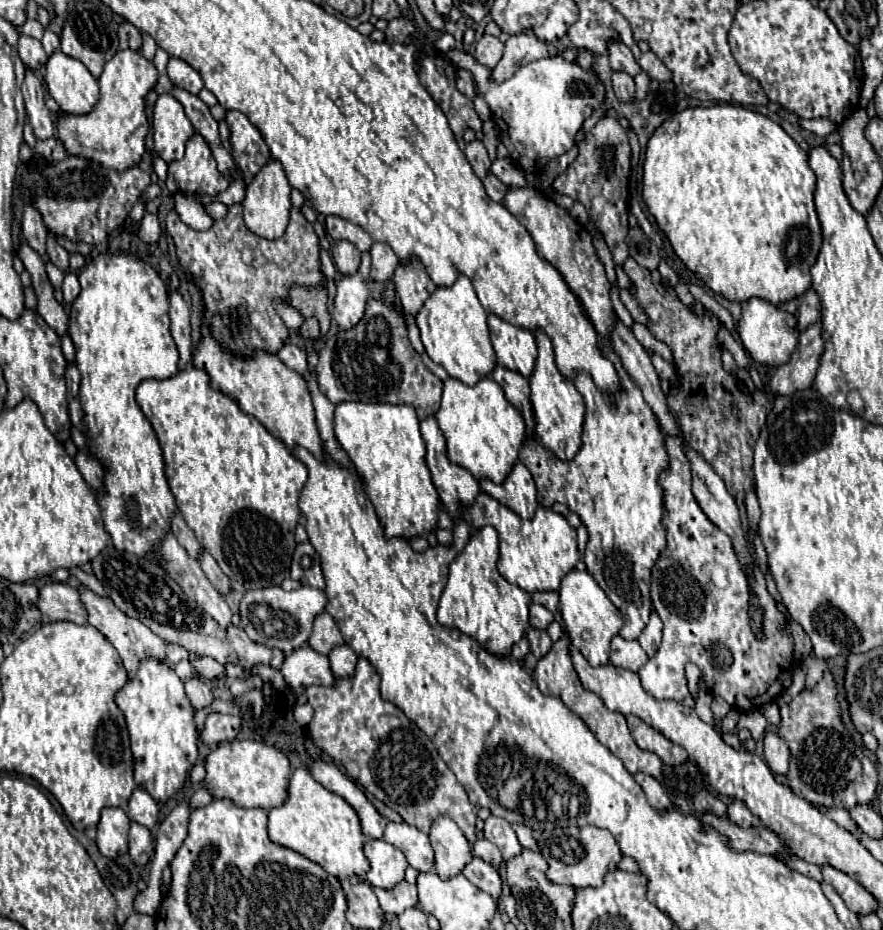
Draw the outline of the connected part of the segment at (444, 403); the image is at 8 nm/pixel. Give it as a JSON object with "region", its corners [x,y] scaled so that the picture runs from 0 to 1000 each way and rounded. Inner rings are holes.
{"region":[[[547,405],[536,416],[518,408],[506,408],[502,412],[499,438],[493,448],[506,472],[506,489],[511,498],[529,504],[540,517],[554,515],[561,522],[572,517],[592,478],[595,455],[588,442],[572,429],[570,418],[556,405]]]}

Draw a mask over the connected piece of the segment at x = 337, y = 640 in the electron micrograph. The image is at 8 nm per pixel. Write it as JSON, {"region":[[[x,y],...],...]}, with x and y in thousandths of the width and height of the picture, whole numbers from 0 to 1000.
{"region":[[[368,657],[361,659],[361,661],[357,663],[354,681],[352,681],[352,685],[350,685],[352,698],[361,700],[364,704],[370,704],[379,694],[386,694],[386,691],[388,691],[386,678],[382,676],[379,668],[375,666],[375,661],[370,661]]]}

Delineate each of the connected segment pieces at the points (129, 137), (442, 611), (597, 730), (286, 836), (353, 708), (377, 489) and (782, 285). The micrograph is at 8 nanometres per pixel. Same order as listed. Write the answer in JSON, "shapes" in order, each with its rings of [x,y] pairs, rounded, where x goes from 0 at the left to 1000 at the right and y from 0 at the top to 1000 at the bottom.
{"shapes":[[[[133,55],[117,72],[112,81],[112,109],[103,122],[78,124],[67,122],[65,149],[78,167],[89,167],[105,175],[112,175],[126,184],[144,184],[157,177],[164,165],[164,147],[169,132],[164,126],[162,106],[178,89],[180,78],[176,70],[160,61],[157,55]]],[[[558,567],[542,569],[524,595],[508,608],[508,625],[499,640],[495,668],[502,674],[513,674],[538,687],[549,700],[563,706],[579,706],[579,696],[599,676],[599,648],[601,640],[588,629],[576,627],[563,614],[565,582]]],[[[638,683],[631,691],[626,691],[624,700],[608,713],[606,732],[608,732],[608,737],[610,737],[610,743],[613,743],[615,747],[633,749],[656,773],[660,773],[660,777],[669,784],[669,788],[672,788],[696,814],[701,814],[701,816],[706,818],[708,827],[710,827],[715,833],[719,833],[721,829],[726,829],[726,831],[733,831],[733,833],[746,838],[746,835],[749,835],[749,816],[746,816],[742,810],[735,810],[735,808],[728,808],[728,805],[721,803],[721,799],[717,797],[717,792],[715,792],[715,788],[712,788],[710,775],[708,775],[708,771],[706,771],[703,767],[690,765],[674,745],[660,741],[660,737],[656,734],[656,728],[653,728],[653,724],[651,724],[651,719],[649,719],[649,713],[647,713],[647,706],[644,706],[644,698],[642,698],[642,696],[644,696],[644,685]]],[[[345,825],[330,831],[325,859],[318,868],[302,872],[305,902],[318,911],[332,913],[339,919],[357,926],[382,945],[416,939],[416,922],[411,919],[411,894],[400,868],[384,855],[359,842]]],[[[407,706],[398,728],[382,728],[375,739],[352,737],[348,749],[357,762],[350,777],[354,799],[379,818],[386,818],[407,844],[479,896],[486,896],[493,878],[506,876],[520,887],[529,904],[538,906],[540,868],[531,863],[524,844],[502,820],[481,788],[475,782],[465,782],[465,775],[452,760],[431,752],[429,726],[413,706]]],[[[384,433],[379,438],[379,470],[411,515],[438,580],[484,575],[497,558],[497,532],[481,500],[481,474],[465,435]]],[[[814,111],[805,115],[778,115],[776,119],[764,122],[764,128],[760,126],[749,137],[744,137],[744,141],[733,154],[726,210],[735,229],[742,233],[749,248],[755,253],[764,274],[776,283],[776,287],[785,291],[810,315],[819,317],[826,324],[841,326],[841,324],[848,324],[851,319],[862,319],[875,328],[884,328],[909,317],[918,309],[916,287],[925,281],[925,274],[930,268],[930,244],[928,244],[925,227],[921,220],[921,205],[923,205],[923,186],[918,184],[914,175],[914,165],[878,130],[873,130],[871,126],[862,122],[848,119],[839,113]]]]}

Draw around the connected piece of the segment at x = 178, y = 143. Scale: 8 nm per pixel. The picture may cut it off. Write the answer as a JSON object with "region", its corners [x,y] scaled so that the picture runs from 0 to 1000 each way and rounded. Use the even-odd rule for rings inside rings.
{"region":[[[191,100],[180,102],[173,117],[171,137],[176,162],[180,165],[180,169],[187,171],[189,175],[207,171],[210,154],[221,143],[221,139],[212,128],[205,111],[196,102]]]}

